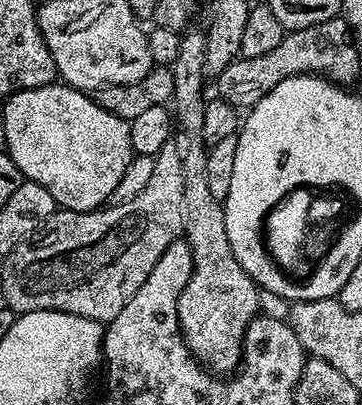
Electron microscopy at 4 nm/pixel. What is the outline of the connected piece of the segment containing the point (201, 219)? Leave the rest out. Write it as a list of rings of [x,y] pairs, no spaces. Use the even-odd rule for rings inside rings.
[[[189,27],[181,33],[179,55],[173,64],[171,112],[175,137],[183,159],[183,239],[191,247],[193,274],[183,287],[177,304],[181,336],[190,353],[214,375],[229,375],[242,364],[245,332],[259,313],[257,284],[239,267],[227,239],[227,223],[222,202],[211,195],[207,184],[207,146],[203,139],[205,94],[205,35]]]

